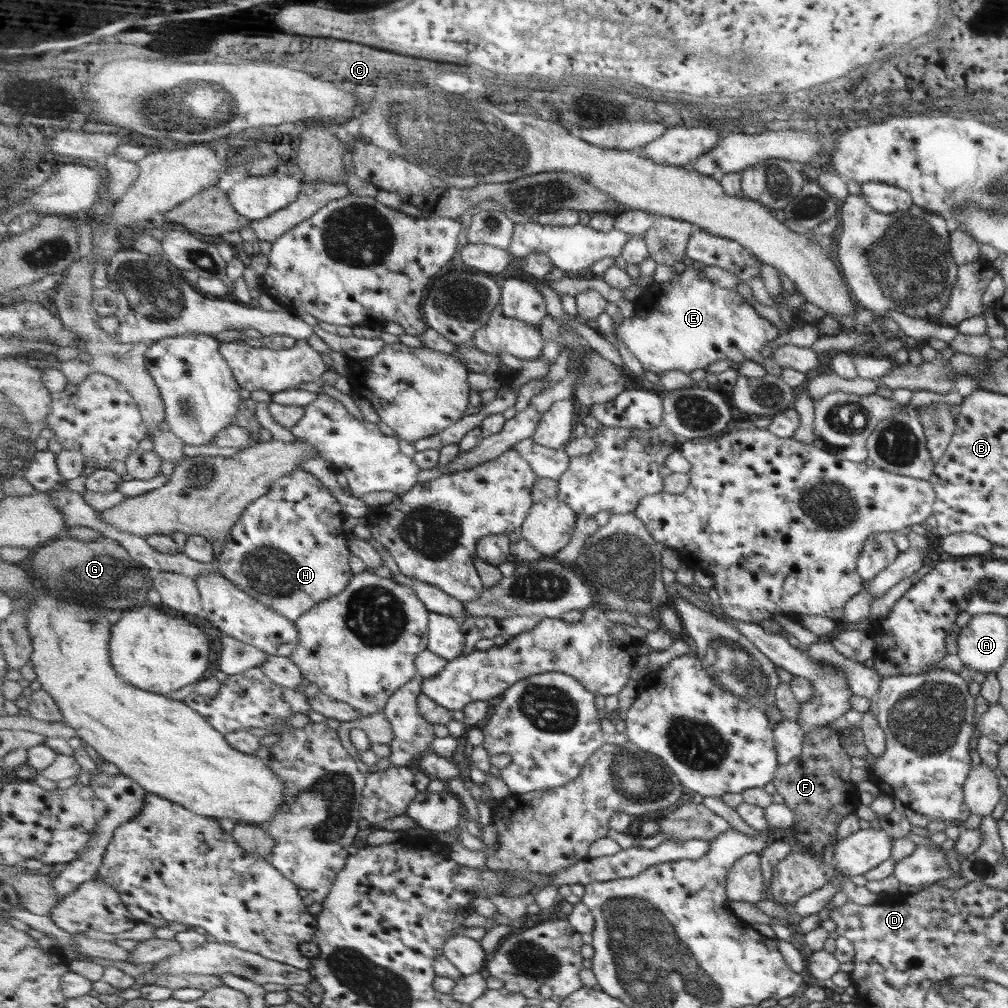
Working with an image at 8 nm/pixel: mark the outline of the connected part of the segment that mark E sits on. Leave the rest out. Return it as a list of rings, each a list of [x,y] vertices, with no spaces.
[[[690,266],[669,282],[650,281],[644,298],[648,313],[638,314],[636,318],[624,320],[624,323],[620,325],[620,330],[616,333],[620,334],[620,338],[628,344],[628,349],[632,350],[648,371],[658,376],[674,370],[692,374],[694,370],[706,369],[718,360],[730,358],[739,366],[744,360],[753,360],[762,365],[771,376],[780,377],[782,368],[773,362],[772,356],[764,358],[761,350],[767,342],[778,338],[781,334],[774,324],[756,314],[747,292],[741,288],[723,288],[712,284],[702,270]]]

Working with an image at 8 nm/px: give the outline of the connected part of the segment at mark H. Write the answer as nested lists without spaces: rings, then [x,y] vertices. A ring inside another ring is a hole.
[[[298,469],[275,480],[270,492],[248,507],[239,523],[232,527],[232,536],[226,539],[216,563],[236,586],[296,622],[316,605],[342,594],[355,577],[350,566],[350,554],[353,552],[348,532],[344,530],[345,519],[344,506],[332,490],[315,474]]]

